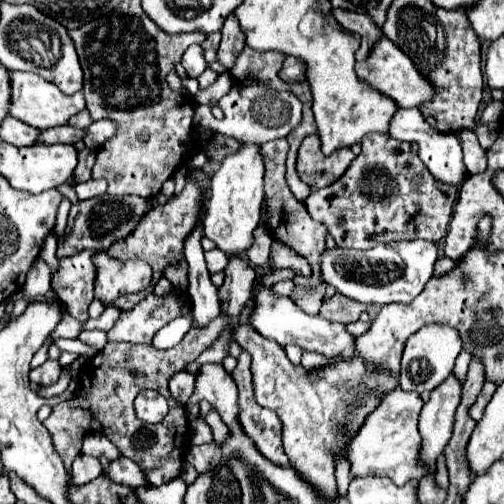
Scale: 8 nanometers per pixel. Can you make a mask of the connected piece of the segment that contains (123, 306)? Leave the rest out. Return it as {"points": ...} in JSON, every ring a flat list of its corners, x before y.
{"points":[[155,284,146,287,143,291,140,291,136,294,120,296,117,300,113,301,111,306,115,306,120,310,131,310,136,304,143,300,148,294,152,293,154,290]]}

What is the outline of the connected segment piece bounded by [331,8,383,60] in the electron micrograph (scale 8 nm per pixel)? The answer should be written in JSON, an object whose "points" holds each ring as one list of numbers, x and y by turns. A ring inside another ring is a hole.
{"points":[[331,8,333,18,347,30,347,32,355,32,361,36,361,46,355,52,357,60,365,60,367,52,371,52,371,44,375,44,375,40,379,40,381,28,375,28,373,20,367,14,357,14,357,12,347,12,341,8]]}

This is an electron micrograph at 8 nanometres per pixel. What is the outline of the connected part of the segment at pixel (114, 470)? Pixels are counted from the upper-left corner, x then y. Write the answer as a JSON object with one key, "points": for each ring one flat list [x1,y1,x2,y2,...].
{"points":[[123,456,109,462,109,466,103,468,103,474,119,484,131,484,133,488,147,486,147,480,143,480,143,472,139,472,139,466]]}

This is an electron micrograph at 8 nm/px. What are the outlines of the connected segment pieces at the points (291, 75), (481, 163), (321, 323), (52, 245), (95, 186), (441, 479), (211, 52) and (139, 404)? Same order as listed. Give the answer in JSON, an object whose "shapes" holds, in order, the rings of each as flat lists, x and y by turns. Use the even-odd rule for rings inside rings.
{"shapes":[[[289,56,289,58,285,60,285,64,283,64,283,70,281,70,279,74,281,74,283,80,287,80,287,82,299,82,299,80,305,80,305,72,307,72,305,64,303,64,301,60]],[[461,130,461,132,457,132,457,136,463,146,463,160,465,160,467,173,474,175,485,171,487,156,485,156,485,150,479,146,477,136,471,130]],[[261,288,255,294,255,310,251,316,251,326,265,338,279,342,281,346,297,344,307,352,317,352,327,358,343,358,351,360,355,356,355,338,347,332,346,325,333,324,321,316,309,316,301,308,297,308,289,296,271,294,269,288],[337,344,337,346,335,346]],[[51,232,47,238,45,238,45,244,43,244,43,252,41,252,41,256,43,256,43,260,51,266,51,270,53,268,57,268,57,256,55,256,55,250,57,250,57,240,59,240,59,236,55,234,55,232]],[[87,180,87,182,81,182,81,184,75,184,75,192,77,192,77,198,81,202,95,198,95,196,101,196,101,194,105,194,105,190,107,190,105,180]],[[443,454,437,458,437,474,435,474,435,482,437,482,437,486,443,488,443,490,447,490,447,486,449,486,447,468,445,468,445,456,443,456]],[[211,34,211,36,207,36,205,44,201,44,203,50,205,50,205,60,207,60,207,62,213,62,213,60,215,60,219,42,221,42,221,34]],[[143,390,135,398,135,412,137,412,137,418,141,418,143,422,155,424,167,416,169,406,167,400,159,392]]]}

